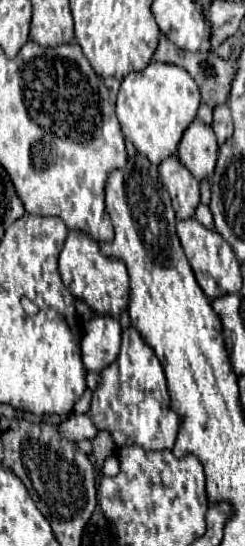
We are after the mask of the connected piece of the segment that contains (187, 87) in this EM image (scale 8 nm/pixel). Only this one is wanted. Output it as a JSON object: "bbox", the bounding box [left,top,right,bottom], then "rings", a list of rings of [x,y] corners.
{"bbox":[117,62,201,164],"rings":[[[151,62],[143,72],[133,72],[123,78],[117,98],[117,118],[127,140],[133,142],[139,154],[145,154],[153,164],[177,152],[177,144],[185,128],[195,120],[201,104],[197,82],[175,64]]]}

